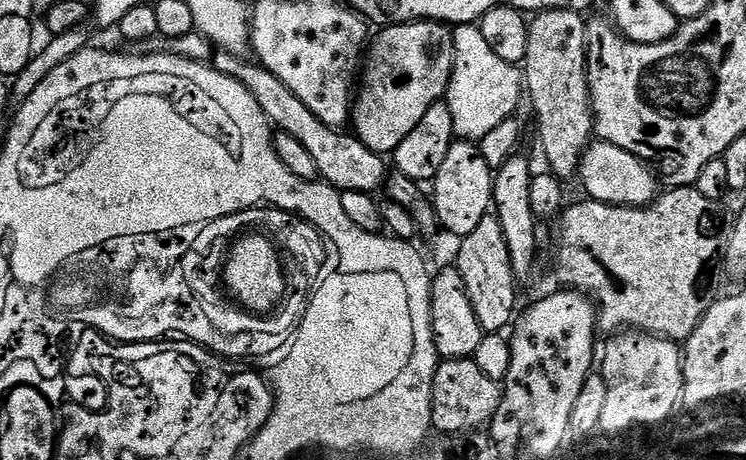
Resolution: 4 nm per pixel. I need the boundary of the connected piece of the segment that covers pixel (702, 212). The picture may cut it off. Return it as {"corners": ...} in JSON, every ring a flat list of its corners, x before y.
{"corners":[[694,186,687,188,673,188,657,195,656,199,650,204,645,204,642,208,619,208,613,204,603,204,597,200,581,199,581,204,569,203,561,211,558,217,560,223,560,249,556,252,556,276,561,280,561,285,575,290,581,294,587,294,598,305,598,328,601,333,615,333,617,330,635,330,647,332,650,336,662,336,665,340,675,340,683,342,698,326,698,322,704,317,706,307,705,301,700,301,700,292,696,287,700,284,700,275,704,272,704,267,712,259,719,257,723,253,730,231,730,216,724,213,724,204,718,200,702,198]]}

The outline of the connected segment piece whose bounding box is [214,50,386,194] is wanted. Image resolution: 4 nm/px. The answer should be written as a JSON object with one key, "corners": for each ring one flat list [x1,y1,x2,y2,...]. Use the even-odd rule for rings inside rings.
{"corners":[[220,50,214,60,214,67,240,80,255,94,262,114,266,114,273,129,290,134,290,138,298,138,298,142,306,146,306,151,310,153,319,179,325,184,332,185,339,193,366,192,372,194,383,189,386,167,384,168,385,157,381,153,370,150,355,134,348,133,347,136,347,131,331,128,318,118,314,118,314,114,310,114,310,110,306,110,306,106,295,97,293,92,278,78,274,78,274,74,270,74,270,70,266,70,263,64,253,62,251,59,250,61,243,60,242,57,235,56,232,52,235,51]]}

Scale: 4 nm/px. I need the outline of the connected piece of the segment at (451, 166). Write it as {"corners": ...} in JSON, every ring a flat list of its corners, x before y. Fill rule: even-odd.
{"corners":[[456,140,450,146,450,154,446,154,446,162,442,162,442,170,438,170,436,179,430,184,430,199,436,207,439,227,453,232,456,238,475,230,478,222,493,211,493,179,494,169,486,166,486,158,482,158,479,147,470,140]]}

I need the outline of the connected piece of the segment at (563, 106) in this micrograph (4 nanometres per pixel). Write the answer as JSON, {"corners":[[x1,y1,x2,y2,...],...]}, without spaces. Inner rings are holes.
{"corners":[[551,8,535,13,528,26,528,46,522,65,526,100,532,103,536,115,536,136,540,139,540,152,548,163,547,171,561,182,575,177,580,170,580,159,594,139,592,123,592,95,588,85,588,30,585,17,569,8]]}

